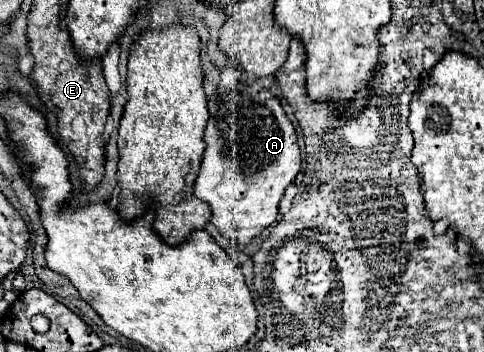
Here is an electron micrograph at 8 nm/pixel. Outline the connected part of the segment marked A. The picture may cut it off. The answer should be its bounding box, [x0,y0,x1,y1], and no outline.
[193,82,301,246]

